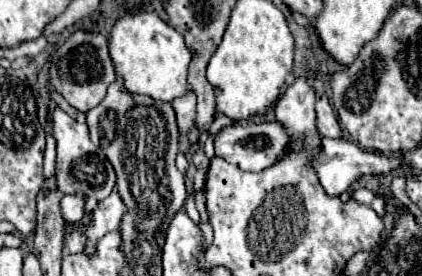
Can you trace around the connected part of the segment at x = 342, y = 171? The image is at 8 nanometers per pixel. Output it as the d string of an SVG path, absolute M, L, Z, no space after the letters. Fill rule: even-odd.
M321 138L321 150L315 156L311 156L311 166L315 168L319 182L323 190L327 192L327 196L341 196L351 186L351 182L363 174L381 174L381 172L391 172L393 168L399 168L401 158L387 158L383 154L365 152L349 140Z

